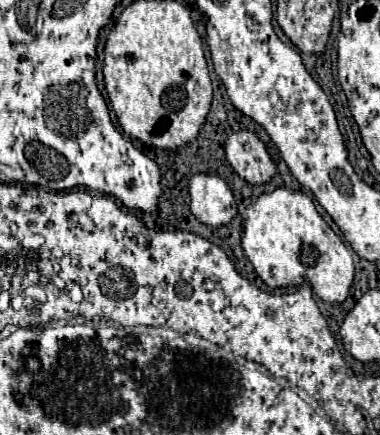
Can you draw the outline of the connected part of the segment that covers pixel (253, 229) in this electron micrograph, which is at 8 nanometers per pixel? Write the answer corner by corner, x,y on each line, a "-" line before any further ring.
286,187
274,189
272,193
260,195
248,209
246,209
246,221
242,231
242,247
250,263
254,265
258,277
268,287
294,287
302,283
310,283
314,293
324,303
344,303
344,299
350,293
352,279
354,279
354,257
352,251
344,245
342,237
336,235
330,225
324,221
324,217
316,211
314,201
300,193
300,191
288,191

